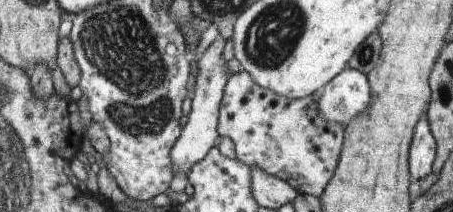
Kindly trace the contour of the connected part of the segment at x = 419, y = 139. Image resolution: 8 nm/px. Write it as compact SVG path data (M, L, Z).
M425 113L414 127L413 141L409 149L410 179L419 181L432 172L433 157L435 155L435 141L429 132Z

